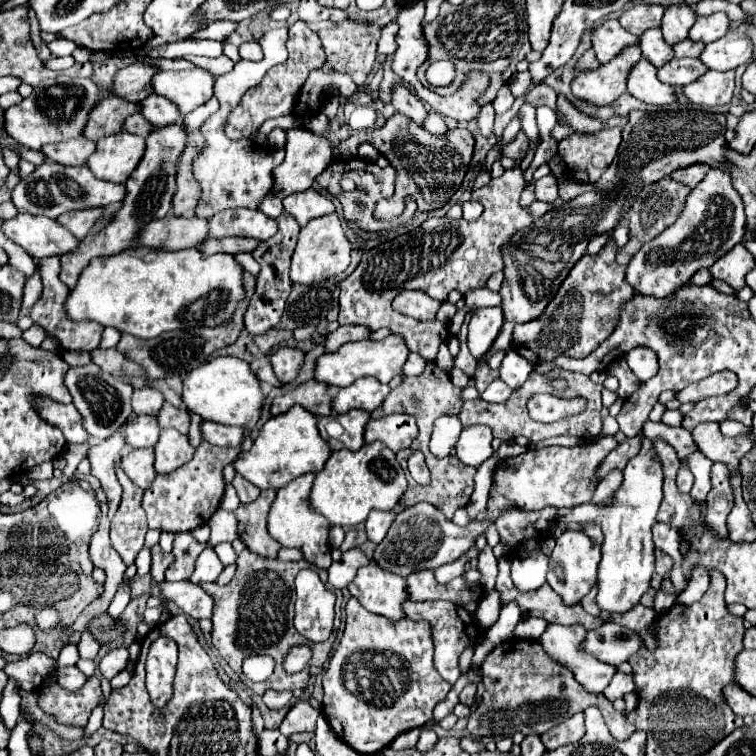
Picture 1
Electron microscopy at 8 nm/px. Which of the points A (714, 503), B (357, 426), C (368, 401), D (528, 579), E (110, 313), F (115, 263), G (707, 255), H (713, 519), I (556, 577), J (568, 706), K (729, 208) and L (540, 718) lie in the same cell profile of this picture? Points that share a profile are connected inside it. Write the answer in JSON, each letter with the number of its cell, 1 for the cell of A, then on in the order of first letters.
{"A":1,"B":2,"C":3,"D":4,"E":5,"F":5,"G":6,"H":1,"I":7,"J":8,"K":6,"L":8}

